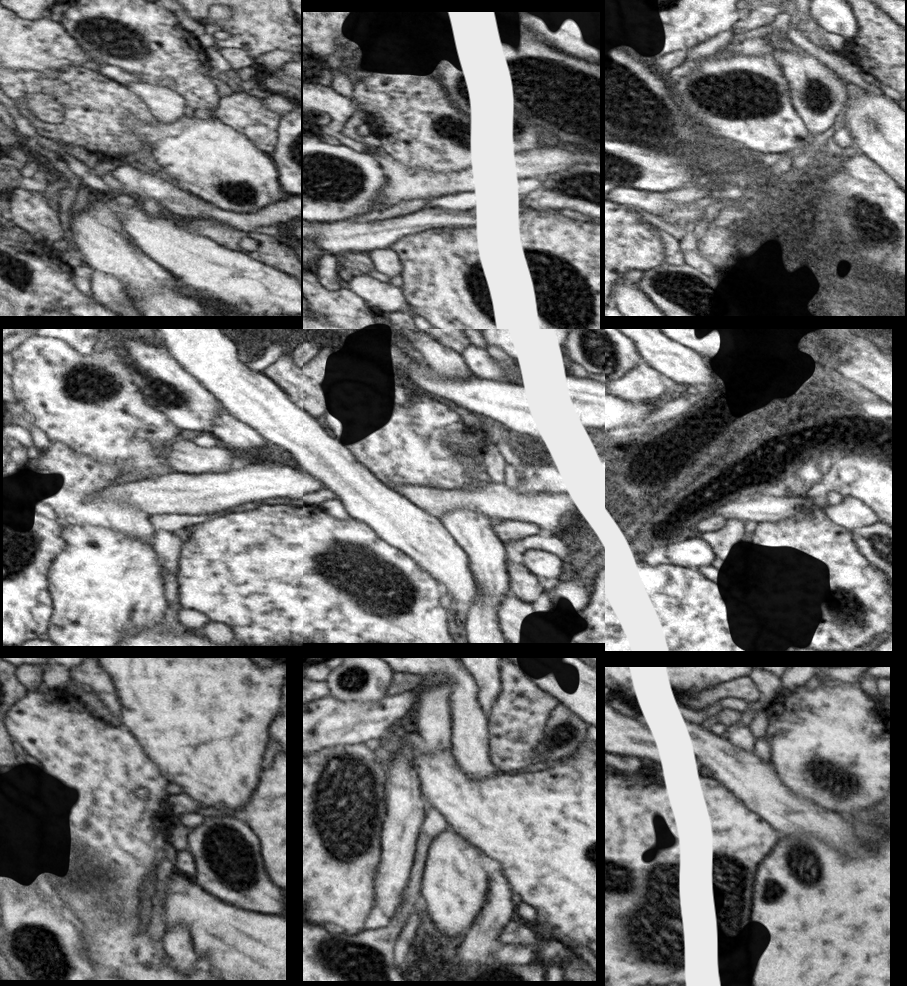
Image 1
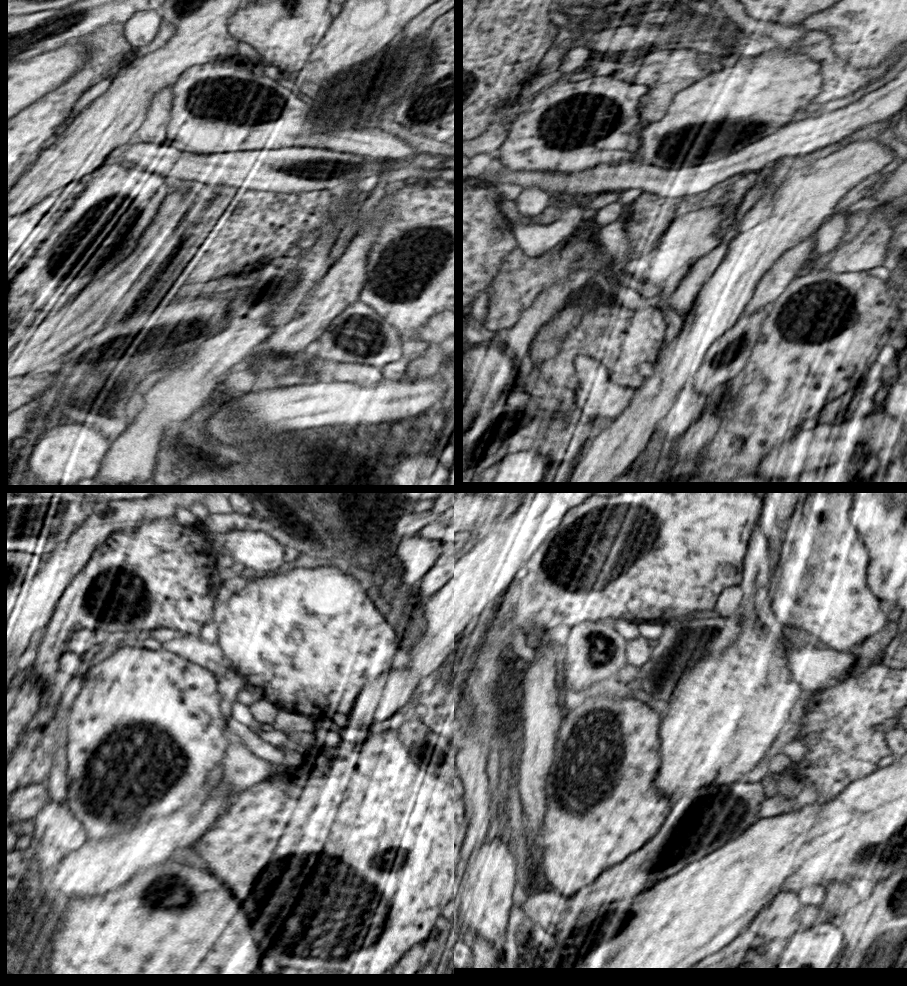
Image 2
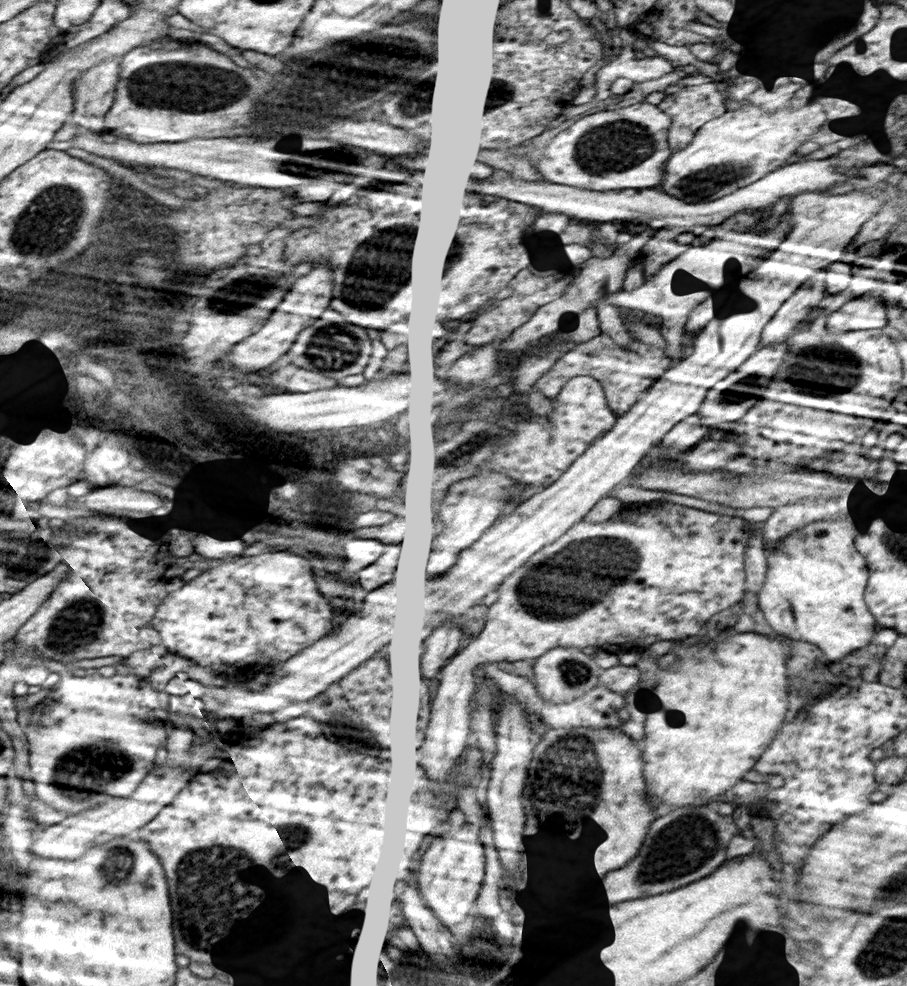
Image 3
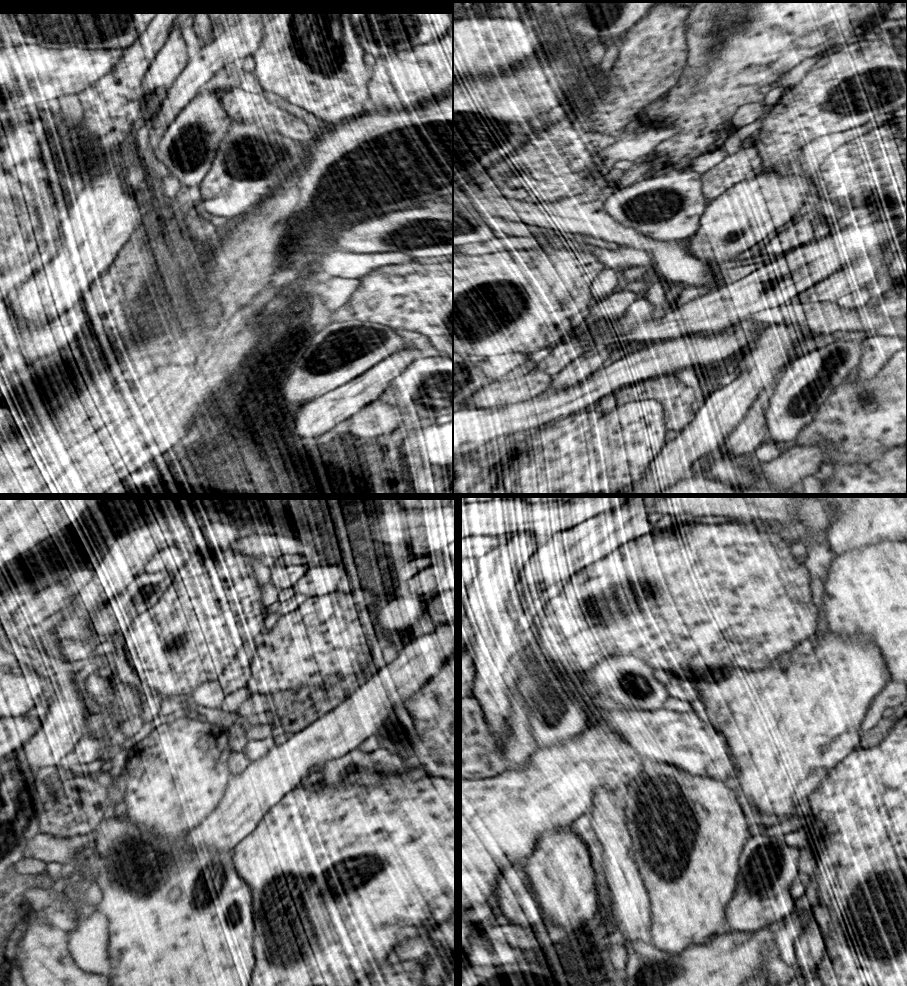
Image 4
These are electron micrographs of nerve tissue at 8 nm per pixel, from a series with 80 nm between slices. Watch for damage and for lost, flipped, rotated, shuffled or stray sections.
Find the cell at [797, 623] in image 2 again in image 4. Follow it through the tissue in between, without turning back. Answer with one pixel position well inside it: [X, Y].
[882, 595]

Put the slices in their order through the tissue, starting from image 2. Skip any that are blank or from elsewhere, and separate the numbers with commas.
2, 3, 1, 4

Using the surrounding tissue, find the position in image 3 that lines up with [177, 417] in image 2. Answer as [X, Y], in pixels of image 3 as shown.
[156, 420]

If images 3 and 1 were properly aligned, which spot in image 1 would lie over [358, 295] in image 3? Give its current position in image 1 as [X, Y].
[579, 321]

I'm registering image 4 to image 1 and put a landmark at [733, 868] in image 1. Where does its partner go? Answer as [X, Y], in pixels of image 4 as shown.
[268, 886]

